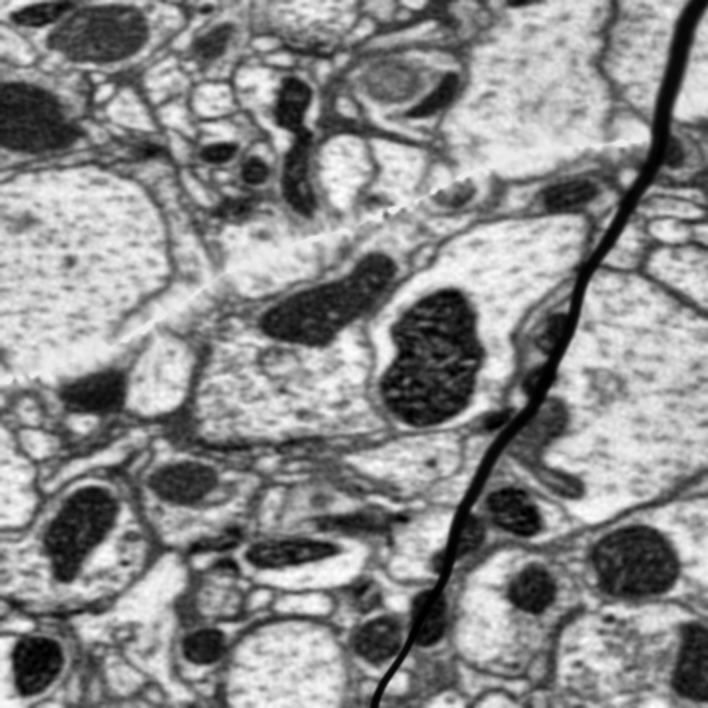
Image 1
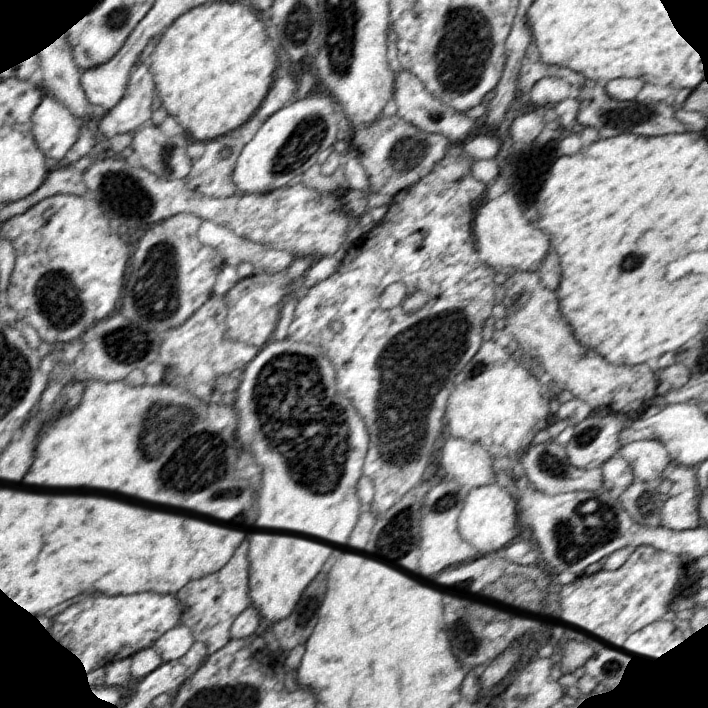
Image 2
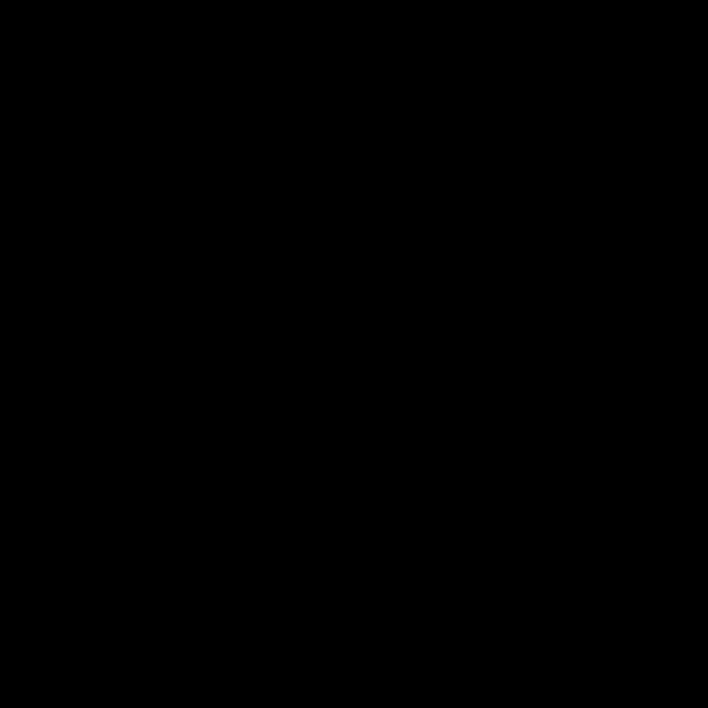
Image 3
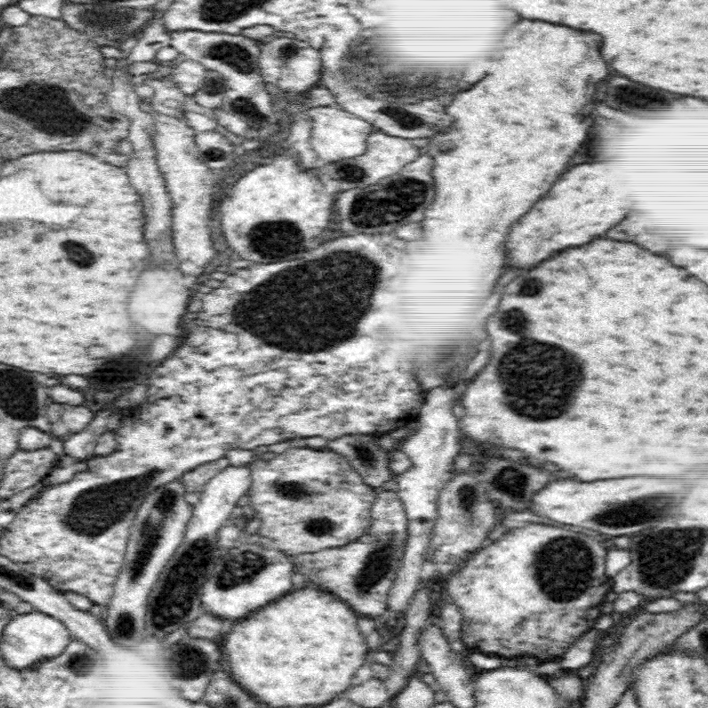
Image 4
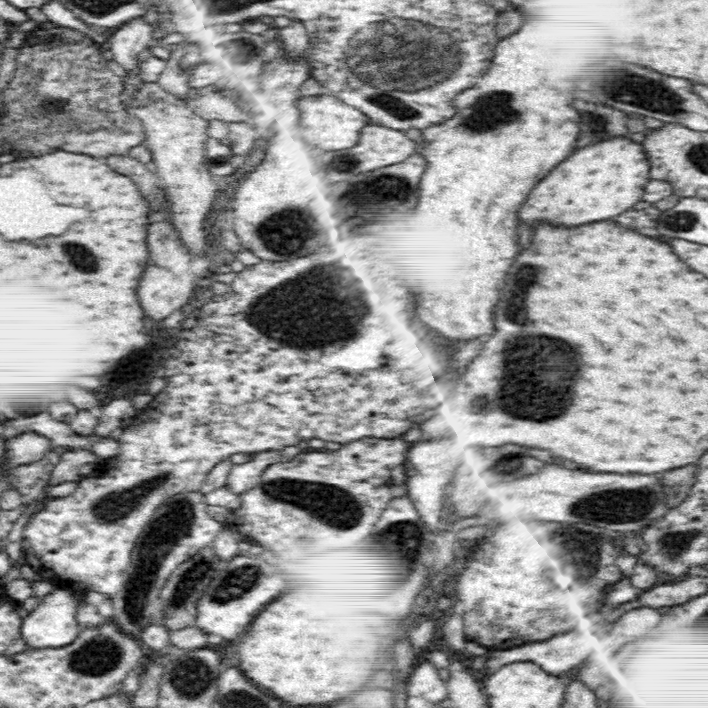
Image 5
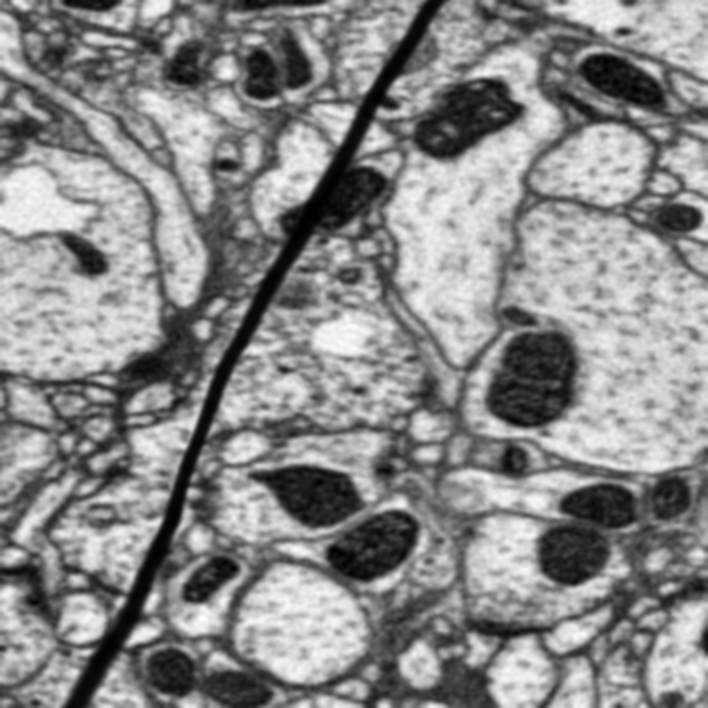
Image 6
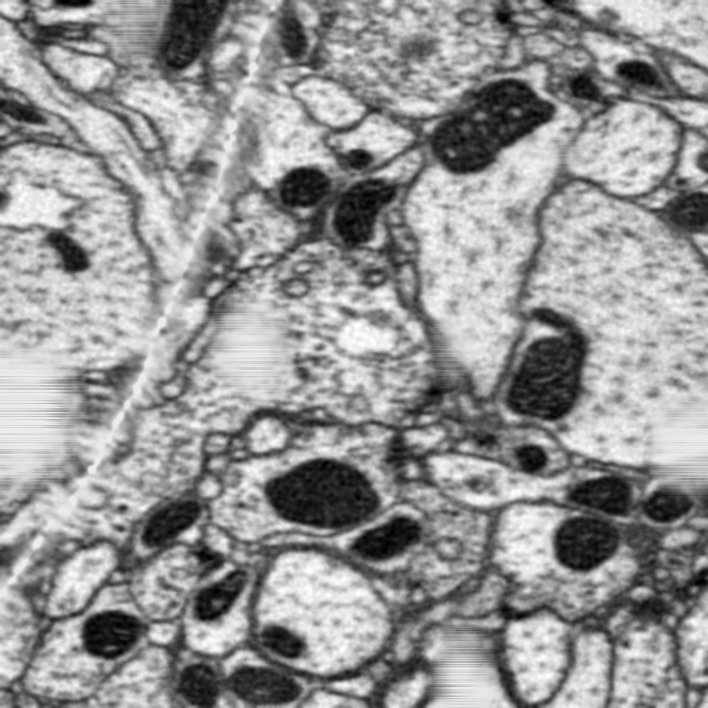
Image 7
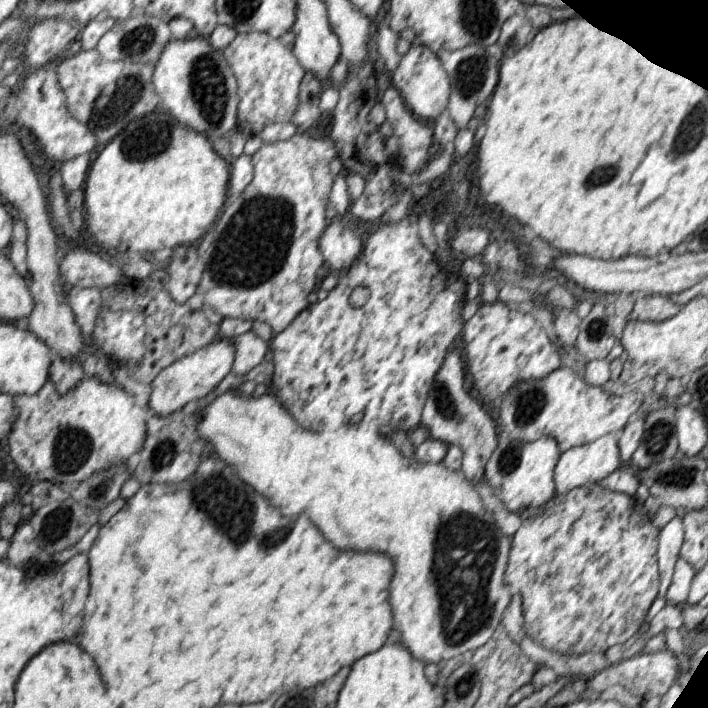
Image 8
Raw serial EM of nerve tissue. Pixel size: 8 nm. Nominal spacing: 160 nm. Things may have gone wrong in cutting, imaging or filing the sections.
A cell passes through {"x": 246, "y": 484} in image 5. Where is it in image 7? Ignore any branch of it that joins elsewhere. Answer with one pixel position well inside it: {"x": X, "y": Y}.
{"x": 266, "y": 436}

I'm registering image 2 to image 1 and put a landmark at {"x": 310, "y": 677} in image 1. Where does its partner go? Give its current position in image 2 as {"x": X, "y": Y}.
{"x": 199, "y": 71}

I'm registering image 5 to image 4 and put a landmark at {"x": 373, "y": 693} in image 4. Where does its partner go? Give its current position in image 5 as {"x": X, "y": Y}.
{"x": 376, "y": 698}

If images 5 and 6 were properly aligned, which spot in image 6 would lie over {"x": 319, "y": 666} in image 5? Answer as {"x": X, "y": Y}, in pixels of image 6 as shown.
{"x": 305, "y": 655}

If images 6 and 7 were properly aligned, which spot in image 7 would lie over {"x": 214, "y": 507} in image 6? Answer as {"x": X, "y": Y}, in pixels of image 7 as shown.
{"x": 233, "y": 508}

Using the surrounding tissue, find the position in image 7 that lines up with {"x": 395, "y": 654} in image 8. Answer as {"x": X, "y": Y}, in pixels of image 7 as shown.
{"x": 589, "y": 152}

